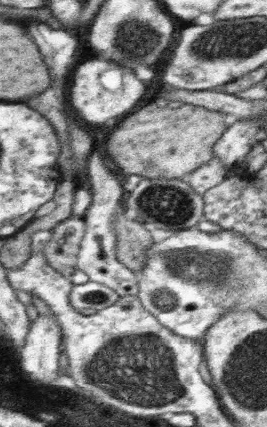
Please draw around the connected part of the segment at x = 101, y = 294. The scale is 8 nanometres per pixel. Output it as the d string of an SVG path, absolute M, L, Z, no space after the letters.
M91 280L81 285L74 285L70 293L70 305L79 311L85 309L101 311L112 306L118 299L116 291Z

